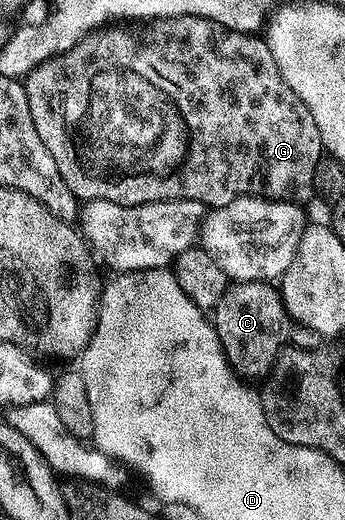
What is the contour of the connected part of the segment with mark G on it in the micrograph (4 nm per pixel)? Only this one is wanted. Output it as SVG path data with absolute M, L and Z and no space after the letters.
M168 16L166 18L152 18L146 22L136 23L134 26L102 26L82 36L73 47L62 52L60 56L54 56L37 65L34 70L27 73L25 87L29 100L29 114L33 118L33 126L37 126L37 134L41 138L41 142L45 142L45 150L49 150L49 158L53 158L53 162L57 164L57 170L61 174L65 186L69 186L69 190L80 201L104 200L105 202L117 202L125 206L137 206L138 204L148 204L149 202L161 202L162 200L196 200L208 209L212 209L225 206L239 196L262 196L265 200L286 200L289 204L303 206L306 205L305 202L310 196L314 197L316 195L315 167L317 162L324 159L325 156L323 143L321 142L321 130L317 130L317 122L313 122L313 114L309 114L309 106L305 106L305 102L301 102L301 98L297 98L297 94L293 94L289 82L285 82L285 78L269 50L266 39L260 38L258 35L246 32L230 32L225 26L200 16Z

